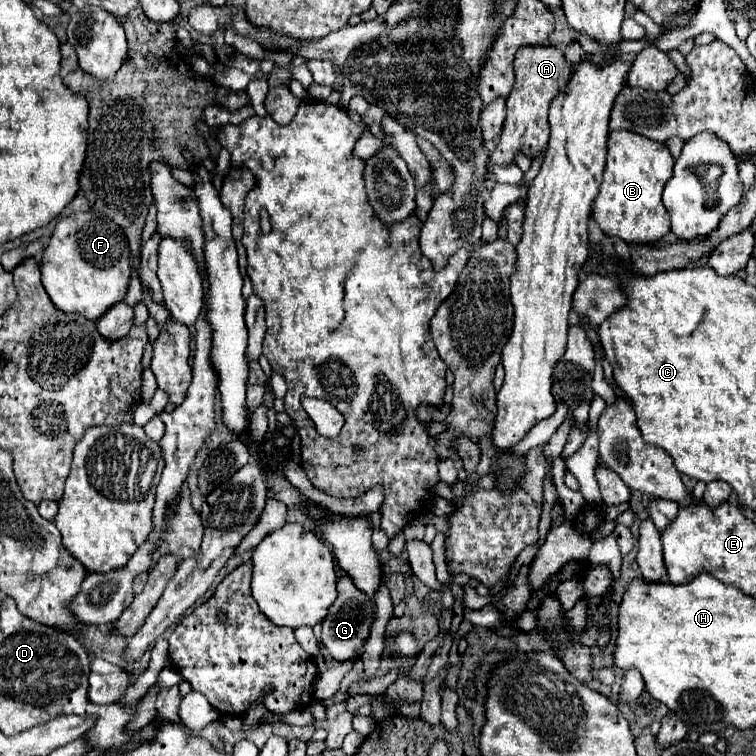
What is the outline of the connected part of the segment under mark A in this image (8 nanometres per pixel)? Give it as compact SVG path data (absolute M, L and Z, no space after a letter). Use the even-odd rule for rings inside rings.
M549 44L523 46L523 50L519 50L519 54L515 56L515 86L511 88L511 94L507 98L505 126L503 126L499 144L491 154L491 162L509 164L513 162L517 152L523 152L525 156L533 158L547 148L547 142L549 142L547 110L555 94L559 94L559 90L567 86L567 78L571 78L573 68L575 66L555 46L549 46Z

